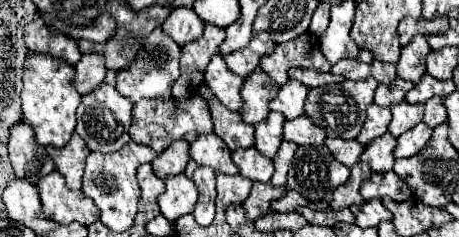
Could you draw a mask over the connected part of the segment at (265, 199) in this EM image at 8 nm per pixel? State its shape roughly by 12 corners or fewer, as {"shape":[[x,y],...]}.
{"shape":[[254,183],[242,203],[250,221],[270,209],[270,201],[282,197],[284,187]]}

